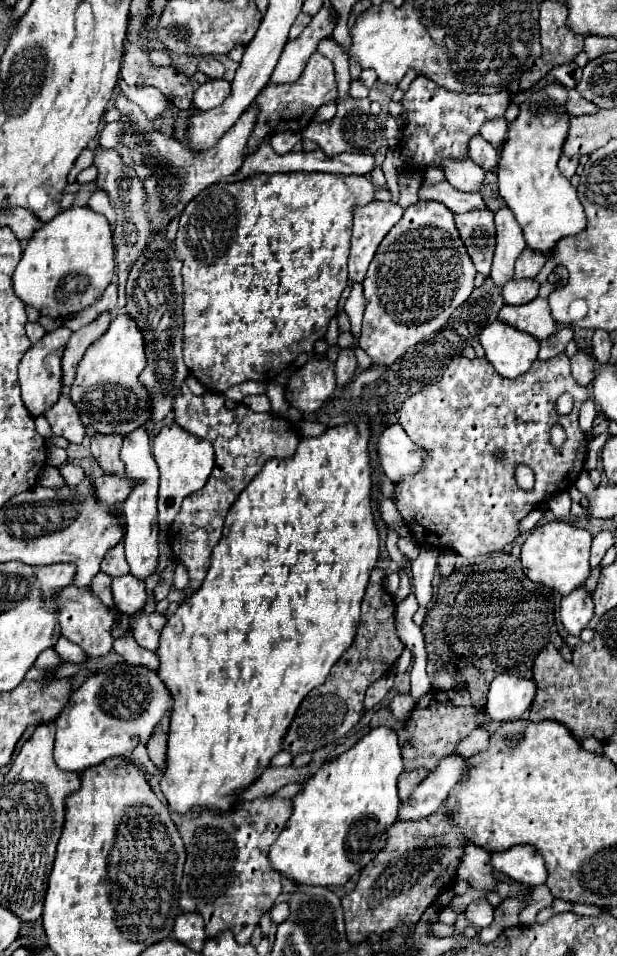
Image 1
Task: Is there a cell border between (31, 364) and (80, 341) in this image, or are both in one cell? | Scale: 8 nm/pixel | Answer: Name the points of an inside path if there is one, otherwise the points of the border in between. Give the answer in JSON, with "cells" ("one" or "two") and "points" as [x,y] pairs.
{"cells":"two","points":[[66,389],[63,386],[61,360],[63,359],[63,354],[67,342],[69,342],[69,338],[73,335],[73,331]]}

